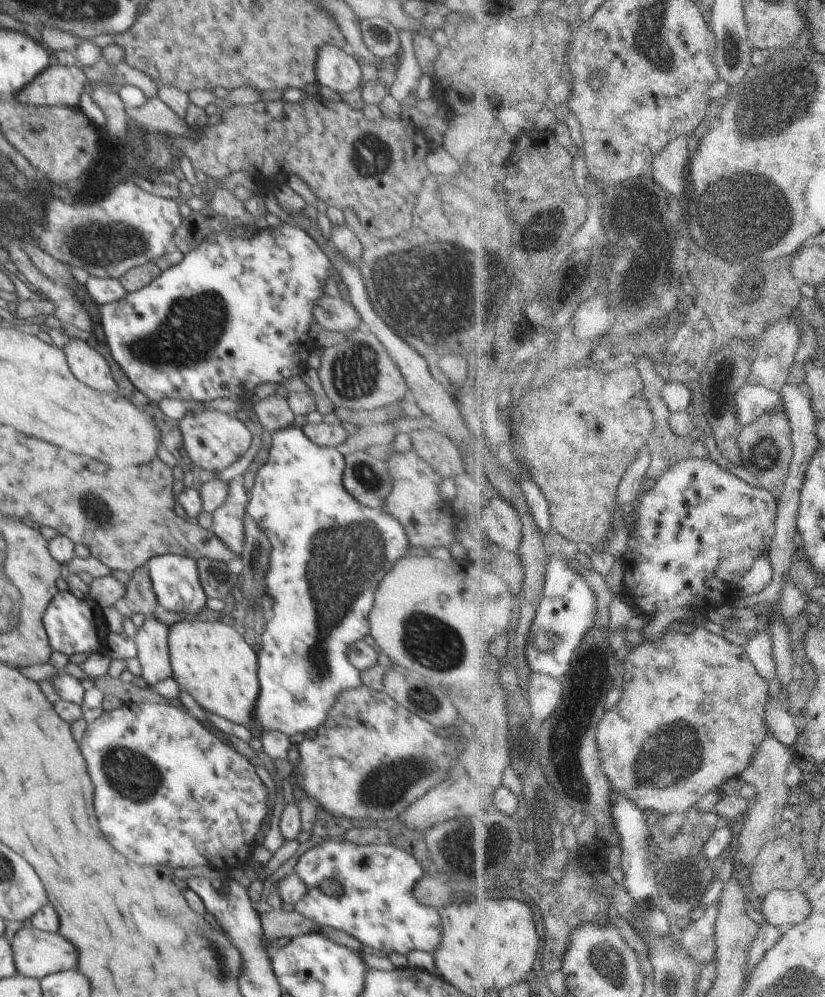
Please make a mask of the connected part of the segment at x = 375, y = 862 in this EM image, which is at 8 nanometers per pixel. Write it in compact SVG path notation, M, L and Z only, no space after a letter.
M343 836L324 839L312 850L306 850L298 857L296 874L306 884L306 896L294 905L295 911L302 917L312 918L319 926L344 930L362 944L382 950L386 954L396 952L410 954L413 950L429 952L431 955L441 943L442 920L437 908L424 906L414 896L414 884L419 882L424 870L414 855L406 850L388 844L350 844Z

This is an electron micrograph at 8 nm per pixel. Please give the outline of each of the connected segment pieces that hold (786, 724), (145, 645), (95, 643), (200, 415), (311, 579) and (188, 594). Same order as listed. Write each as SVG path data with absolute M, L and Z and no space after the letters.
M770 696L766 720L769 732L772 732L786 746L794 747L799 742L801 732L796 726L795 716L790 716L785 705L780 703L774 696Z
M145 616L142 626L133 637L137 646L137 657L142 668L142 677L149 686L168 678L172 674L168 650L169 627L154 618Z
M58 591L43 615L43 625L48 636L48 644L53 651L67 656L79 653L107 654L106 626L103 609L92 599L78 599L71 591Z
M195 403L194 412L186 414L186 418L178 420L178 428L180 428L188 458L194 466L199 466L204 471L217 470L217 472L221 472L225 470L240 460L252 444L253 430L250 429L250 425L233 414L212 408L210 403L204 403L202 408L196 408Z
M302 420L290 427L278 429L272 432L272 442L269 448L267 462L258 470L253 488L247 492L249 503L247 504L246 515L250 516L252 520L256 520L260 524L260 528L264 530L264 534L268 536L268 540L272 543L272 550L270 554L270 562L268 562L268 572L264 578L266 584L266 594L272 598L272 618L265 624L265 631L261 635L261 651L257 654L258 662L258 678L261 692L258 692L258 700L256 700L256 708L252 714L252 726L248 726L248 730L259 737L261 730L274 730L274 732L281 732L291 739L297 741L303 737L306 732L310 730L317 730L326 722L328 712L336 701L336 696L342 690L348 688L358 688L362 685L360 680L360 671L356 670L346 652L348 646L356 641L363 640L364 636L369 634L369 614L374 608L375 592L378 588L378 582L382 580L384 574L388 572L394 563L405 557L408 553L408 537L405 529L394 518L390 518L386 512L381 509L372 509L364 504L360 504L356 498L344 488L343 472L346 466L344 455L338 452L337 448L323 447L315 442L312 442L304 433L302 428Z
M168 553L152 557L146 565L160 608L180 614L184 621L192 622L194 618L198 618L200 610L207 606L207 596L200 584L197 561L192 557Z

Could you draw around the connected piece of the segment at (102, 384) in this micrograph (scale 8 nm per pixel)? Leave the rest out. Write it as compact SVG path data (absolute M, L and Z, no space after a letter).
M79 338L71 340L63 348L72 374L96 390L117 392L119 386L112 377L110 366L104 356Z

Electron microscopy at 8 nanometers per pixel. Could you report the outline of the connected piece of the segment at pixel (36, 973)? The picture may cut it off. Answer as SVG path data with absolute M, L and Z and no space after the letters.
M24 927L14 934L11 946L20 976L41 980L49 974L76 968L78 952L60 934Z

